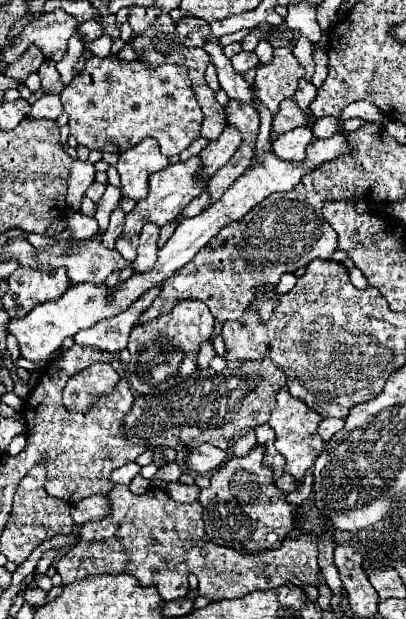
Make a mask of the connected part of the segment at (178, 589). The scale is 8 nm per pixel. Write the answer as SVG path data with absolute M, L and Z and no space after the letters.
M116 484L108 494L112 510L98 522L88 522L80 530L78 542L58 560L56 570L62 582L76 582L96 574L126 572L140 580L140 584L154 584L162 600L178 600L186 597L189 585L186 576L194 574L200 582L200 596L210 600L242 598L248 592L270 590L292 582L294 586L318 582L318 536L304 532L298 538L286 538L278 550L266 550L256 556L248 556L230 548L222 548L214 542L204 542L202 506L174 502L166 490L152 488L142 496L136 496L128 486Z

